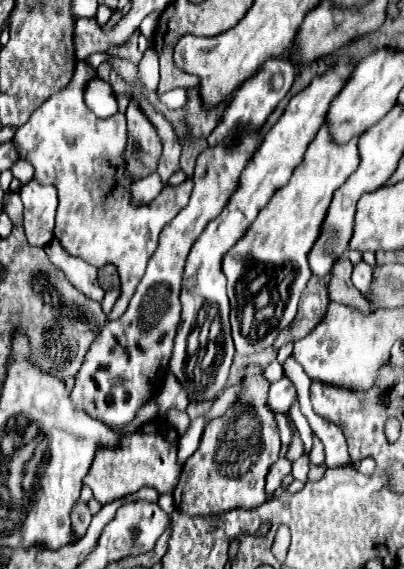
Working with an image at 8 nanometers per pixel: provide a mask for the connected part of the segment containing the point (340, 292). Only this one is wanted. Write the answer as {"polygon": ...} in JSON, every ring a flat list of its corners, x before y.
{"polygon":[[340,257,332,267,332,279,328,283,330,301,356,307,362,313,370,313,370,305,368,305,368,301,364,301,364,295,352,285,350,273,352,273,350,259,348,257]]}

